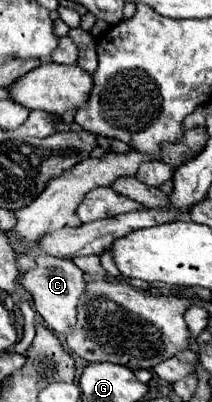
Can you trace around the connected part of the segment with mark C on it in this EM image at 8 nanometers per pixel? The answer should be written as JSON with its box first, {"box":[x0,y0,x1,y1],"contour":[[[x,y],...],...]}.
{"box":[19,256,85,334],"contour":[[[41,256],[41,260],[37,260],[37,268],[31,268],[29,272],[25,272],[25,276],[21,276],[19,284],[31,294],[35,310],[43,316],[45,324],[49,328],[53,328],[55,332],[67,334],[69,328],[75,324],[79,294],[85,290],[83,272],[73,264],[73,260]]]}

